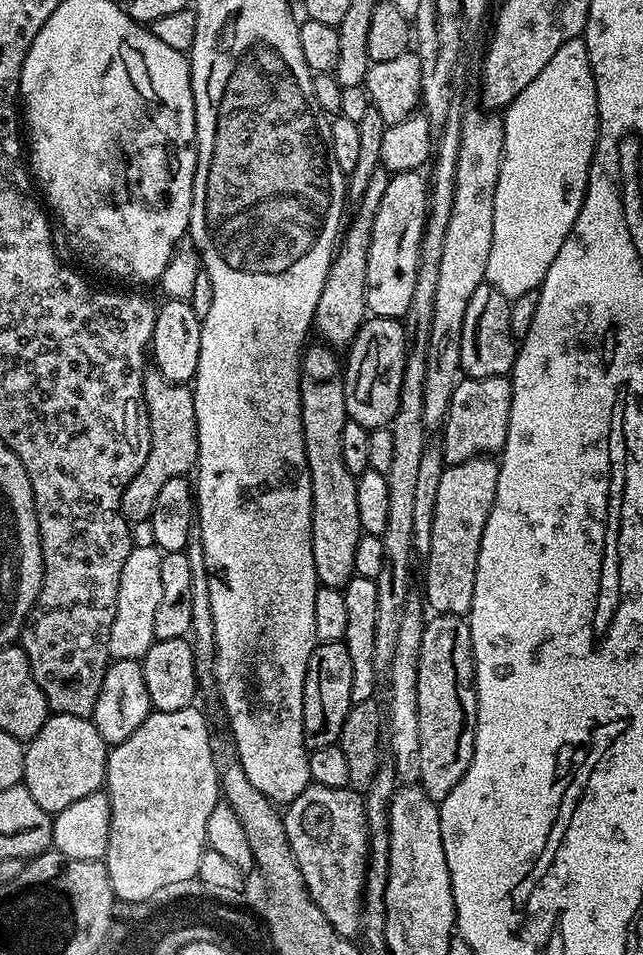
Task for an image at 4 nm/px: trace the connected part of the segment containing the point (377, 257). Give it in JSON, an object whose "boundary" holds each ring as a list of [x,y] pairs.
{"boundary":[[[420,172],[389,175],[386,194],[382,194],[382,202],[378,202],[366,266],[366,302],[372,316],[403,318],[410,310],[410,298],[414,298],[414,282],[418,274],[420,243],[428,217],[430,184],[422,177]]]}

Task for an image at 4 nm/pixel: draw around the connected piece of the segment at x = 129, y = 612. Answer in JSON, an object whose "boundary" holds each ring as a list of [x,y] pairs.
{"boundary":[[[155,544],[133,546],[122,565],[122,578],[118,578],[118,602],[114,626],[110,626],[108,655],[112,660],[143,661],[156,640],[154,613],[162,599],[162,553]]]}

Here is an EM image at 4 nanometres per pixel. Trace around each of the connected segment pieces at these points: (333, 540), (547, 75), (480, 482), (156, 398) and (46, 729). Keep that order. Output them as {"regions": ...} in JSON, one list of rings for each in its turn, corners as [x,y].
{"regions":[[[[315,343],[305,347],[300,362],[302,430],[312,487],[314,570],[323,587],[343,590],[356,575],[354,550],[358,550],[362,535],[358,522],[357,477],[346,470],[346,462],[342,459],[342,430],[348,421],[342,360],[336,357],[339,355],[329,345]]],[[[580,38],[566,42],[566,46],[546,62],[542,74],[538,74],[538,78],[534,78],[534,82],[530,82],[503,113],[504,160],[500,163],[494,194],[494,242],[490,246],[490,262],[486,262],[486,280],[509,301],[539,289],[546,278],[546,270],[550,270],[550,262],[558,258],[558,250],[562,250],[562,242],[566,242],[582,210],[588,189],[588,171],[600,133],[597,114],[590,54]]],[[[492,458],[464,460],[460,464],[449,464],[442,474],[442,482],[438,482],[438,499],[434,502],[434,526],[430,530],[430,554],[426,557],[428,573],[424,576],[423,599],[433,613],[445,616],[467,617],[472,611],[474,602],[474,578],[478,566],[478,554],[482,546],[482,534],[486,530],[486,518],[490,518],[490,510],[494,506],[494,498],[498,490],[499,463]]],[[[149,367],[144,373],[144,402],[148,406],[148,425],[150,426],[150,454],[142,462],[142,470],[130,478],[130,486],[122,490],[120,509],[129,522],[137,526],[149,519],[154,510],[154,501],[170,478],[187,477],[196,467],[200,453],[198,426],[194,414],[192,388],[188,384],[170,382],[155,367]]],[[[57,712],[49,715],[33,740],[27,741],[22,783],[42,810],[50,814],[61,812],[78,802],[78,798],[86,798],[86,794],[94,794],[105,787],[109,751],[109,745],[89,717]]]]}

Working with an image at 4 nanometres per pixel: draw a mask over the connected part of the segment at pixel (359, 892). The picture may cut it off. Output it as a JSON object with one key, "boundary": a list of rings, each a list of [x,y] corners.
{"boundary":[[[309,783],[308,788],[302,790],[302,794],[298,794],[298,798],[294,798],[288,803],[283,809],[282,815],[286,826],[286,838],[290,838],[290,850],[294,850],[296,865],[298,870],[302,870],[302,878],[306,882],[310,898],[316,903],[318,910],[322,910],[322,914],[326,914],[326,922],[330,922],[330,926],[334,926],[338,935],[349,938],[355,937],[360,931],[360,905],[364,898],[364,874],[368,870],[368,819],[364,814],[363,795],[351,787],[331,788],[330,786]]]}

